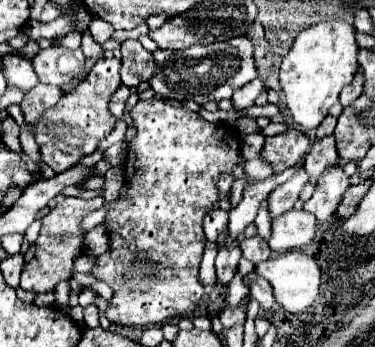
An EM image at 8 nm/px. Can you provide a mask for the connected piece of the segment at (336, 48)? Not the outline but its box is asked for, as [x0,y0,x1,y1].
[278,19,358,131]

